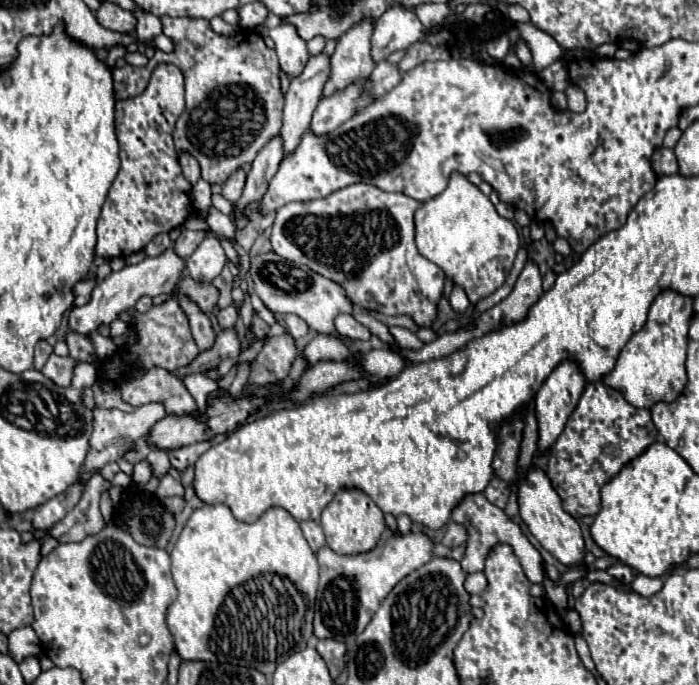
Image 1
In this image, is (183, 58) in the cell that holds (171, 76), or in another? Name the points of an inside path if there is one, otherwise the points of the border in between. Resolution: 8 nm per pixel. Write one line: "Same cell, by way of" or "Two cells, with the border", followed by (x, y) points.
Two cells, with the border (122, 100), (144, 93), (148, 87), (150, 76), (159, 65), (176, 65), (184, 75), (185, 108), (175, 125), (174, 131)

